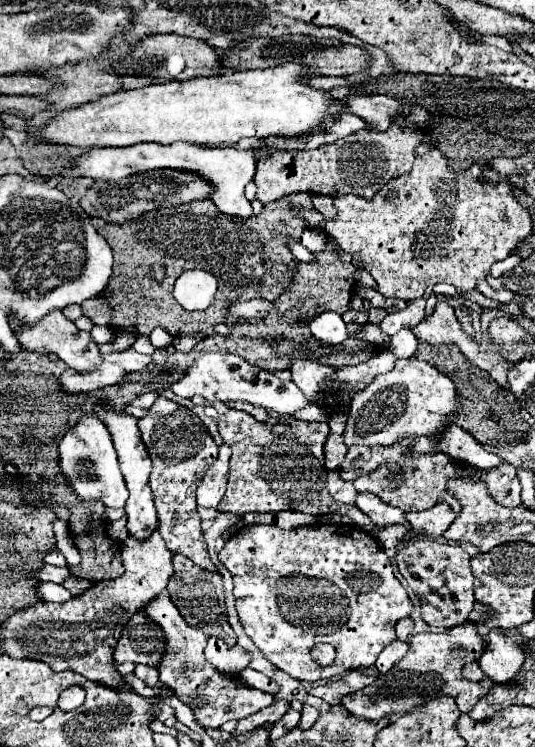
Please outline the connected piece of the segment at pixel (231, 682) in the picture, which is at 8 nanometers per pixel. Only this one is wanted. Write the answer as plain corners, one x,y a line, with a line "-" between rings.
163,590
163,594
159,594
153,602
149,602
149,606
145,606
143,612
149,618
153,616
167,636
165,656
163,656
163,662
159,664
159,680
163,686
173,686
175,696
193,710
195,720
199,722
201,728
207,728
207,730
219,728
223,722
233,718
239,720
243,718
243,712
257,712
275,700
271,694
261,692
257,688
241,686
235,676
229,678
225,674
219,674
213,666
209,666
209,662
203,656
207,636
183,620
179,610
171,602
167,590

